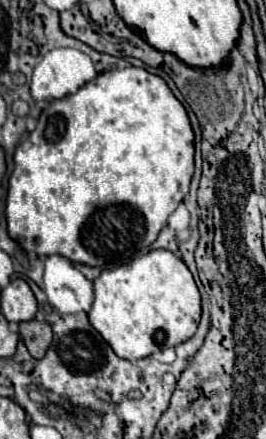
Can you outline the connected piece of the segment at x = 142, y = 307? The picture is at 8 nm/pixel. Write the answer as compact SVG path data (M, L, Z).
M152 250L142 258L136 258L114 270L104 270L94 280L94 304L88 312L88 320L92 328L100 332L100 336L112 346L116 356L136 362L164 348L176 348L194 336L200 322L200 292L190 270L180 258L168 250Z

